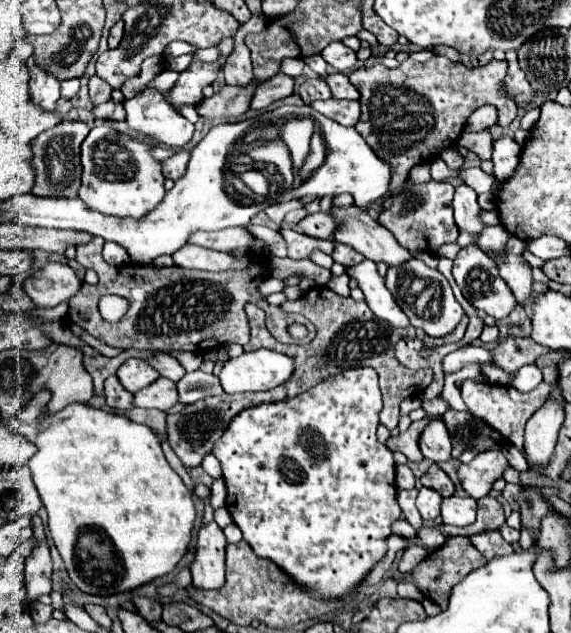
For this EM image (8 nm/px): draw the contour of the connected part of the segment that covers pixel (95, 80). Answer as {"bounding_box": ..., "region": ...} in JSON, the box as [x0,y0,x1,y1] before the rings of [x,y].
{"bounding_box":[89,75,111,105],"region":[[[93,75],[89,79],[89,95],[91,95],[93,105],[101,105],[101,103],[105,103],[105,101],[111,99],[111,87],[103,79],[99,79],[97,75]]]}

